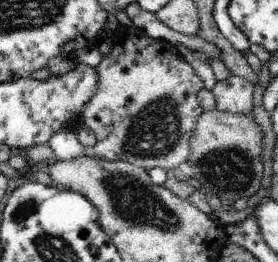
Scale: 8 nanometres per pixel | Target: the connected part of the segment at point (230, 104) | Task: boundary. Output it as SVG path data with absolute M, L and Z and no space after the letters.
M231 75L226 80L217 81L212 89L216 100L216 108L219 111L233 114L249 114L253 110L253 87L254 84L243 77Z

